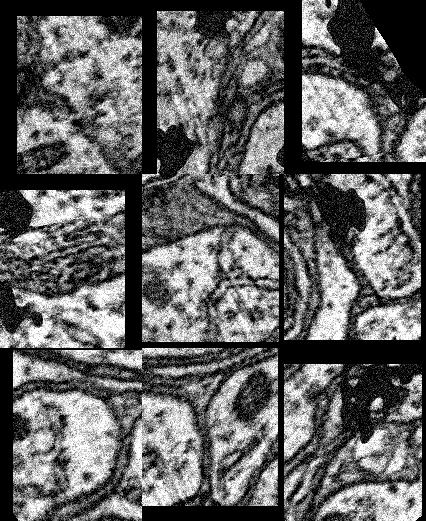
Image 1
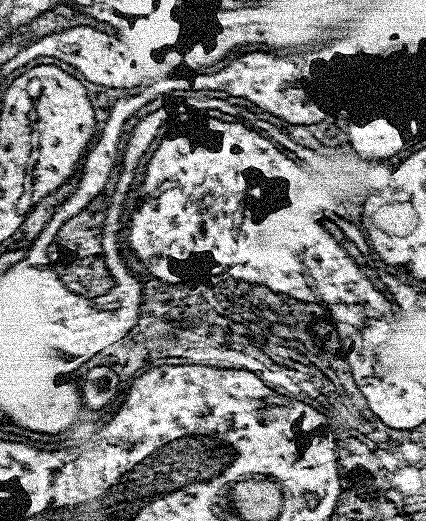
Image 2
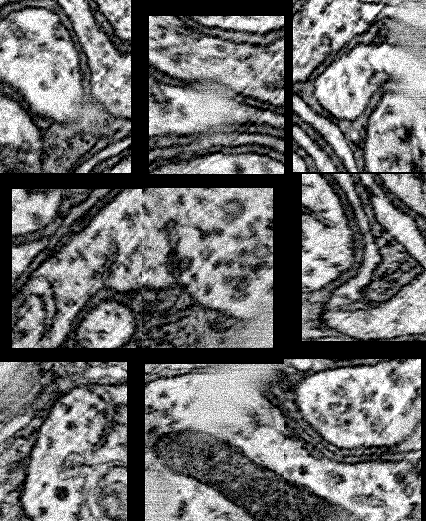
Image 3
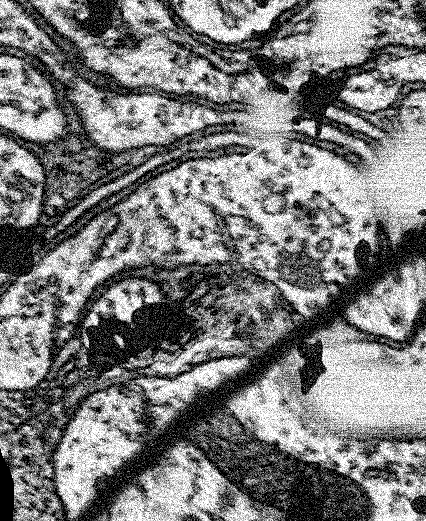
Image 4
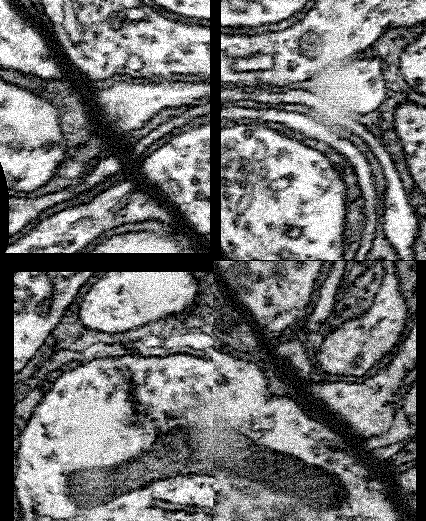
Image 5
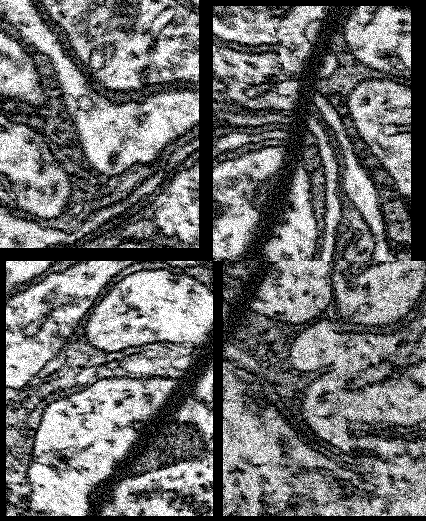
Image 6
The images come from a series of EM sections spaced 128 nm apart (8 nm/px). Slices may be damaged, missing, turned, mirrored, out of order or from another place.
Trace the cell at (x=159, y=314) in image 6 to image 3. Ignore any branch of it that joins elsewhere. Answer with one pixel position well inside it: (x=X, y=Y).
(x=112, y=324)

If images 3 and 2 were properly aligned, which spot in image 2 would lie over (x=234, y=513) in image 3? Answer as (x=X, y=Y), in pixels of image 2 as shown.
(x=148, y=516)

